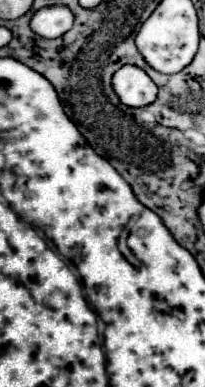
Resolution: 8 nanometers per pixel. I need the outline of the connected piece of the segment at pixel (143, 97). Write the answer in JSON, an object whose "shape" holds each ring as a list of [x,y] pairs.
{"shape":[[[134,65],[120,67],[112,77],[112,87],[120,101],[128,107],[146,107],[156,99],[154,81]]]}

